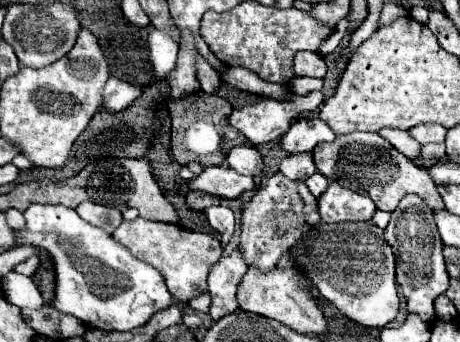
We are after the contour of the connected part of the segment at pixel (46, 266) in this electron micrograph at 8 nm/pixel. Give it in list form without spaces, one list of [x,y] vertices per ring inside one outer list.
[[[40,250],[40,268],[38,272],[32,276],[32,280],[36,282],[42,298],[46,304],[50,304],[54,300],[54,290],[56,290],[56,274],[54,274],[54,262],[52,256],[44,250]]]

